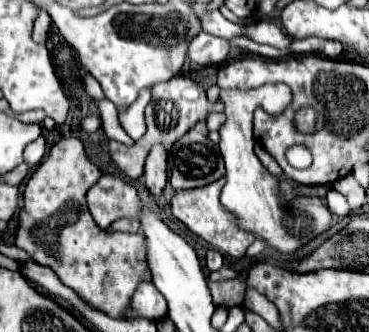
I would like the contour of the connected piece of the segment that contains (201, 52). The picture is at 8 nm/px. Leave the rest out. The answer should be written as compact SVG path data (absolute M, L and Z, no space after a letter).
M199 31L187 49L187 59L197 65L219 65L231 51L229 41Z

